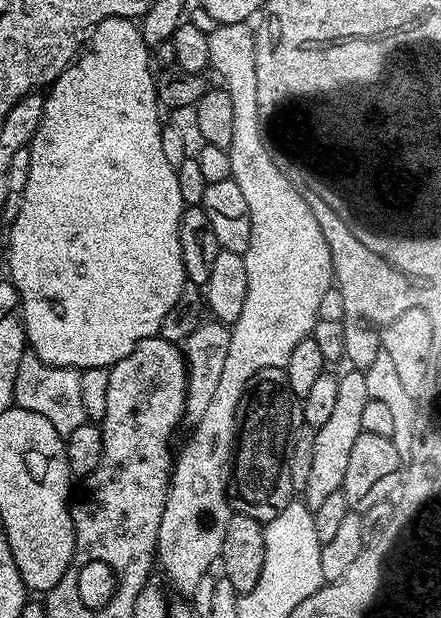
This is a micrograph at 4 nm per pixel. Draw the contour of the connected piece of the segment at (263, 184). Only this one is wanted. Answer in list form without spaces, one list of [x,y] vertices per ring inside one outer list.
[[[249,23],[244,24],[219,24],[214,32],[208,35],[208,54],[210,55],[210,68],[219,76],[221,87],[225,88],[228,98],[232,98],[233,111],[233,125],[232,125],[232,142],[229,146],[230,157],[232,158],[232,174],[230,179],[236,182],[236,186],[240,186],[240,191],[244,193],[244,199],[248,202],[248,214],[252,218],[252,238],[248,242],[248,250],[246,251],[246,269],[248,270],[248,298],[244,298],[244,310],[240,310],[240,318],[230,328],[231,346],[228,351],[228,358],[225,359],[225,367],[221,372],[220,383],[217,385],[216,394],[213,395],[212,402],[209,403],[208,410],[205,411],[204,416],[200,418],[198,423],[193,425],[194,433],[186,440],[186,445],[182,448],[182,453],[177,453],[176,463],[173,465],[173,475],[170,478],[170,494],[166,498],[166,505],[164,506],[164,514],[160,522],[160,530],[158,531],[158,550],[156,553],[157,563],[160,568],[166,571],[166,576],[179,588],[184,594],[190,594],[196,586],[196,582],[200,582],[200,578],[204,578],[211,571],[210,567],[215,567],[216,561],[222,555],[222,547],[224,546],[224,530],[228,530],[228,522],[232,515],[230,501],[226,498],[226,482],[230,474],[230,466],[232,457],[234,455],[234,445],[238,435],[238,403],[244,394],[244,386],[248,382],[248,378],[252,378],[252,374],[256,374],[260,370],[268,370],[269,368],[285,368],[288,358],[292,358],[292,350],[296,347],[296,342],[307,339],[314,329],[314,324],[319,320],[318,311],[320,310],[320,298],[324,298],[324,292],[329,290],[332,286],[332,281],[336,276],[336,269],[334,266],[334,258],[330,255],[330,247],[322,233],[322,227],[318,225],[317,218],[314,217],[314,212],[310,208],[310,201],[304,195],[294,189],[294,184],[285,176],[284,173],[278,169],[276,161],[270,157],[270,152],[266,149],[266,140],[262,137],[263,121],[258,115],[258,87],[256,86],[256,58],[254,57],[254,46],[256,43],[256,32]]]

